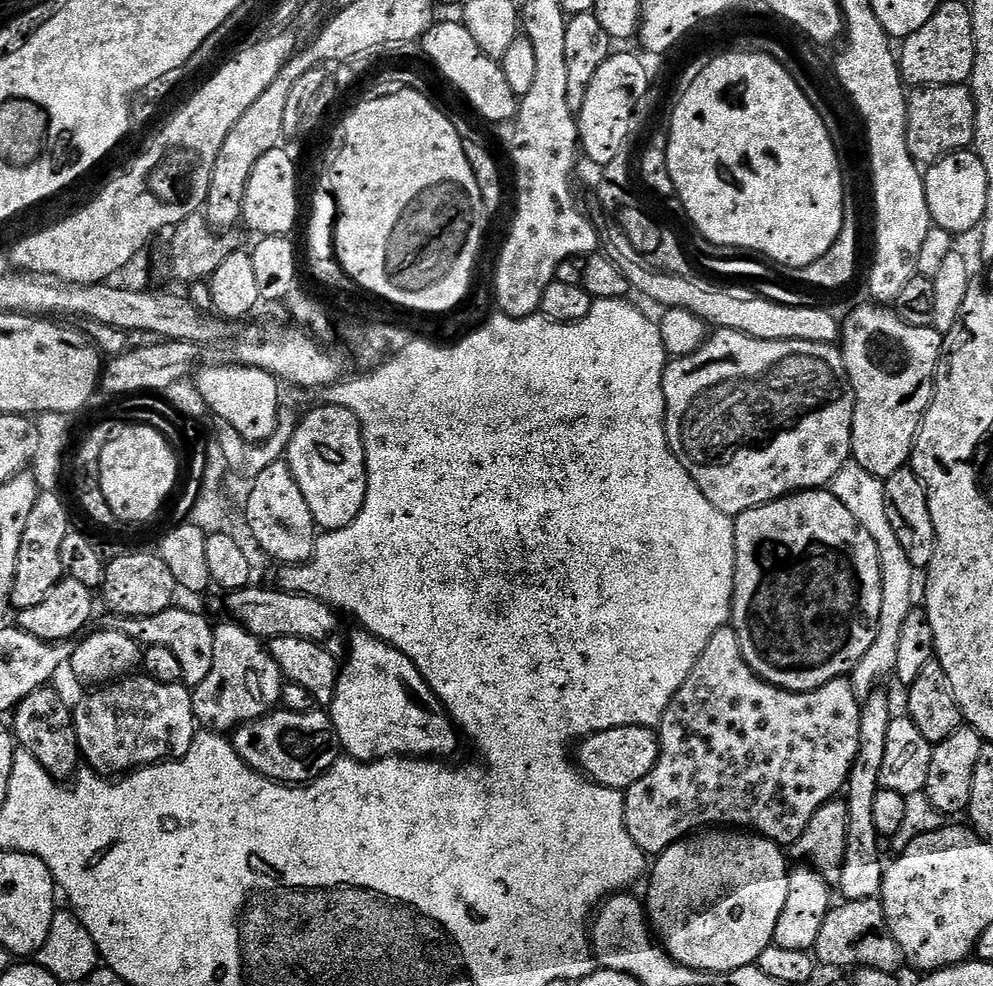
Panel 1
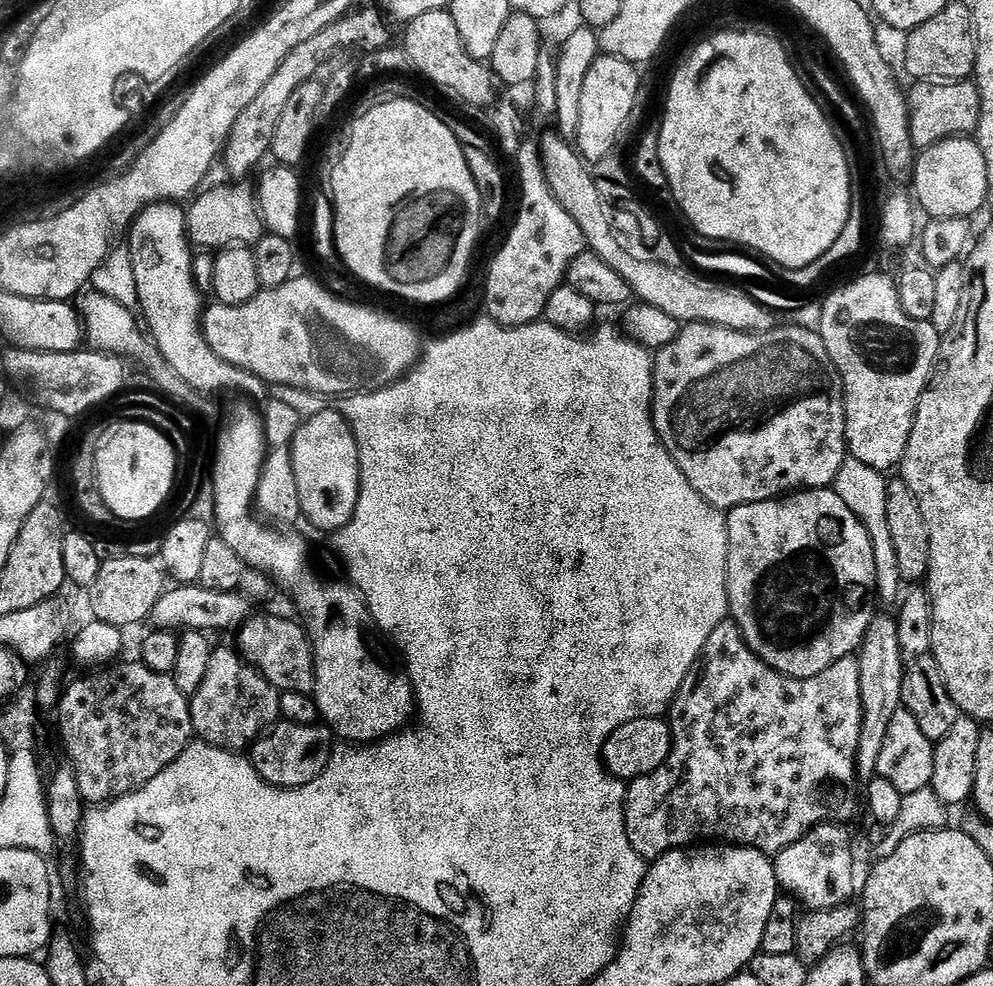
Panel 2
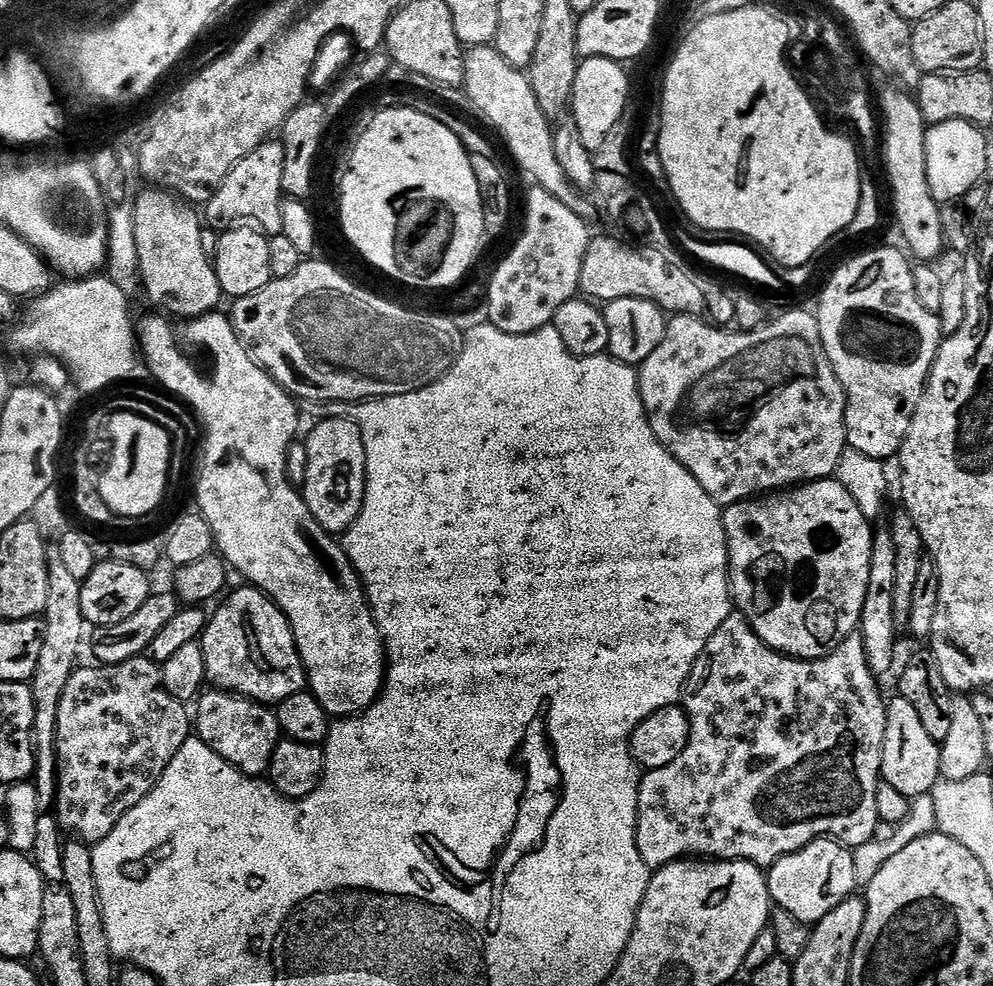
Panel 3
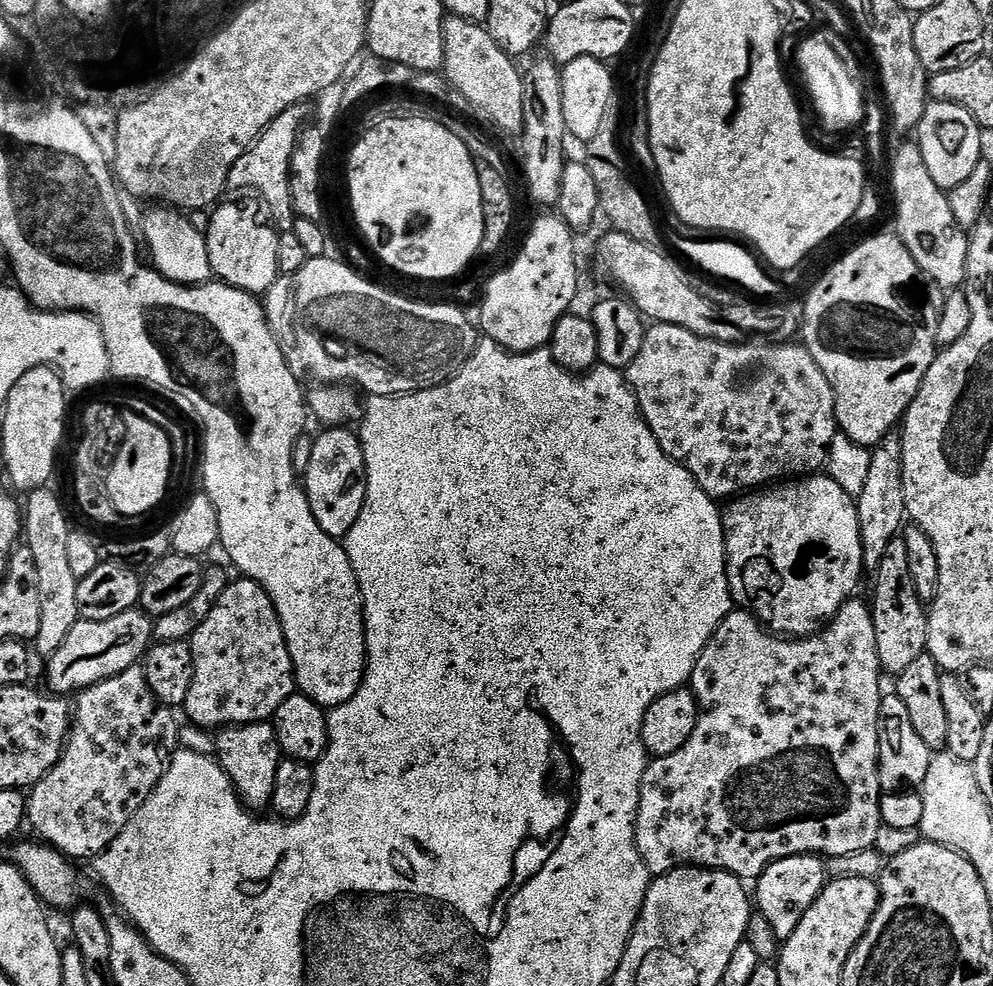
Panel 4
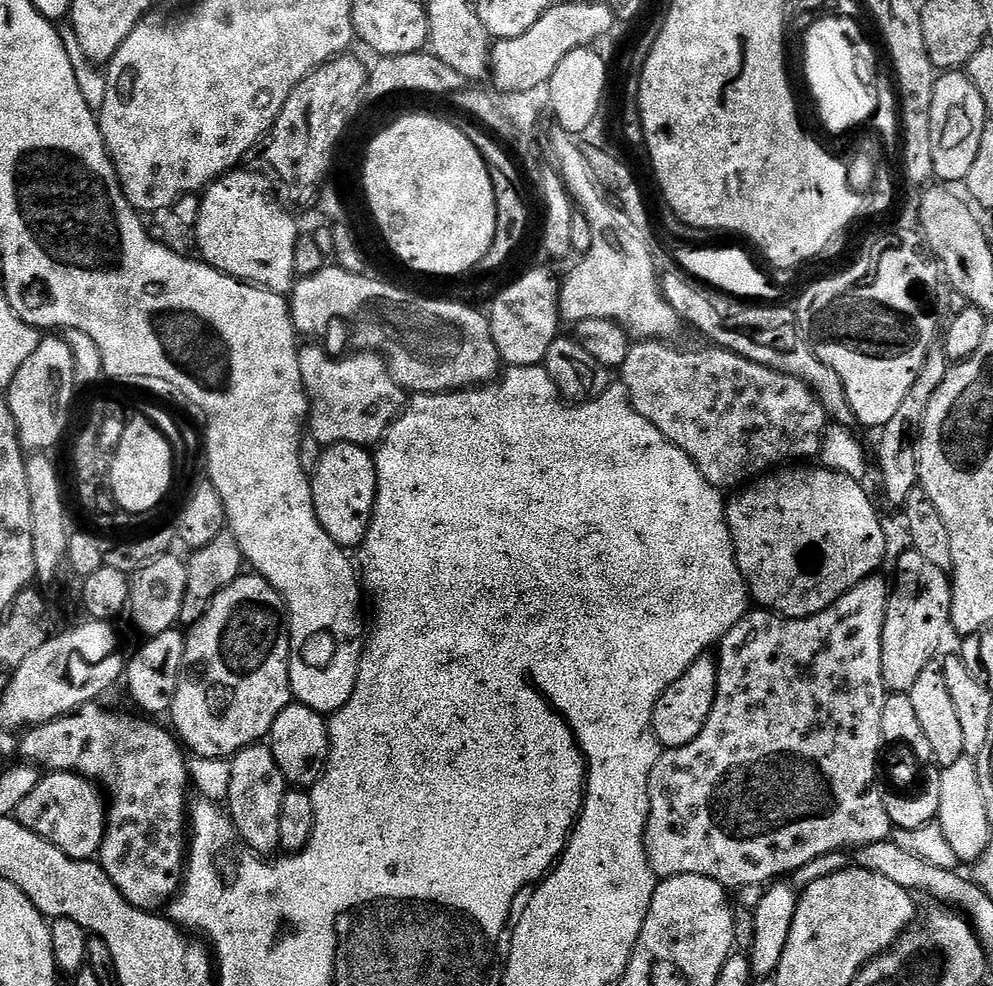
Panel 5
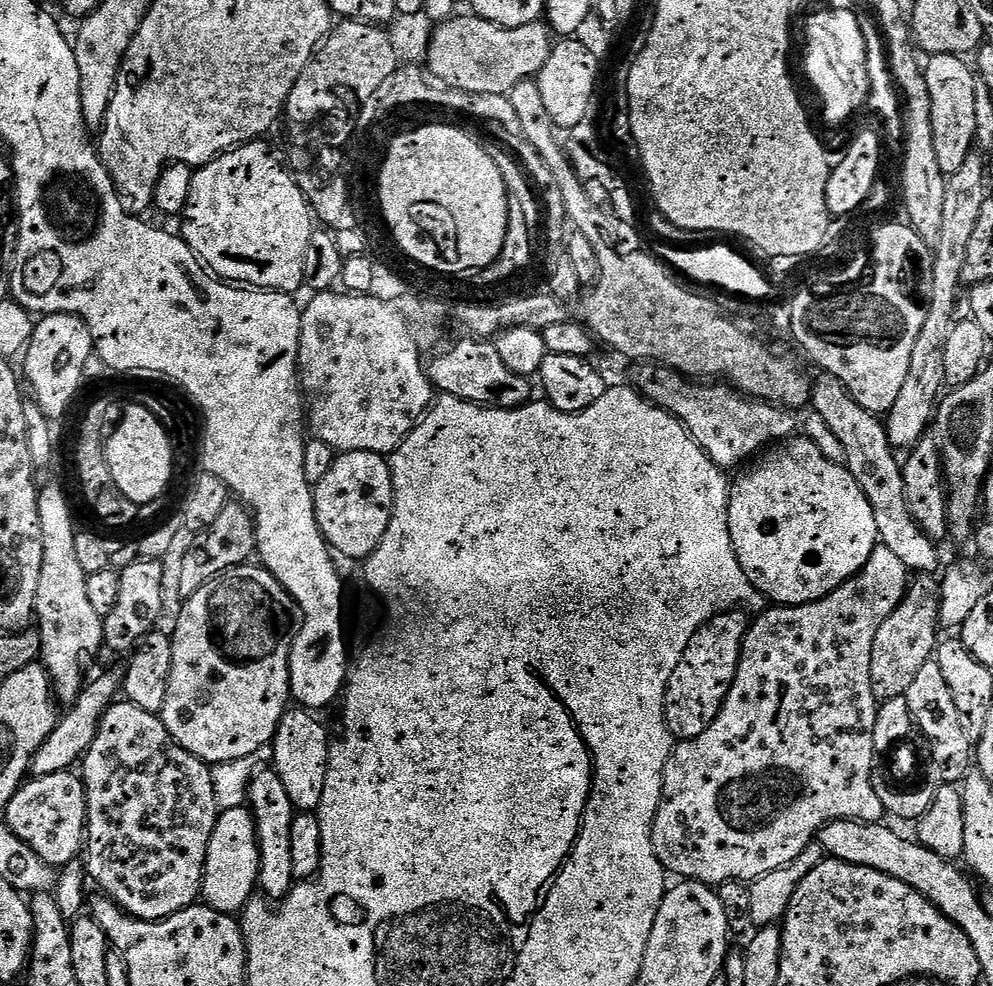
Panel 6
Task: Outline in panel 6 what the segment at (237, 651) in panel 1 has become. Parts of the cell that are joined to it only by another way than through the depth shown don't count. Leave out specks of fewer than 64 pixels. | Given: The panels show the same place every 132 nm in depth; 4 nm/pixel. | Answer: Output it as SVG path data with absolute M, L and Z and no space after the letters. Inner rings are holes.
M268 766L260 768L252 776L252 780L248 784L246 804L251 811L256 827L258 858L260 859L259 891L269 901L282 901L292 893L292 889L297 883L290 855L290 826L298 813L293 808L278 774Z

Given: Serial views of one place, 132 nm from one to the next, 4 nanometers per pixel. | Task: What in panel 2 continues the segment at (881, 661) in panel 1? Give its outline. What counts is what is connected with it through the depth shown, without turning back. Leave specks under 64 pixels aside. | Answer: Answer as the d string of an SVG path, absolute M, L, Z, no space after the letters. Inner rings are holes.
M845 458L836 475L834 490L846 506L866 526L870 534L870 542L874 546L874 570L876 571L876 594L881 601L899 601L902 596L902 581L898 574L898 557L894 551L894 537L890 535L890 521L886 518L886 498L888 497L889 477L885 473L874 470L874 466L866 466L866 462L858 462Z

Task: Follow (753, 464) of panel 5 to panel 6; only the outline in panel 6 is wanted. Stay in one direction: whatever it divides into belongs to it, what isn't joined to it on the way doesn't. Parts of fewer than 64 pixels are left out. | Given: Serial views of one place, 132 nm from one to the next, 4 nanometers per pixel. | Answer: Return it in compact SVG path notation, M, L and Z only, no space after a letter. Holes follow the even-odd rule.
M636 362L631 367L631 383L636 391L651 404L678 418L694 442L698 442L701 450L722 469L731 470L735 464L751 461L769 446L789 439L797 431L798 420L792 417L795 415L789 409L766 400L753 400L723 382L690 382L689 377L680 372L652 362Z

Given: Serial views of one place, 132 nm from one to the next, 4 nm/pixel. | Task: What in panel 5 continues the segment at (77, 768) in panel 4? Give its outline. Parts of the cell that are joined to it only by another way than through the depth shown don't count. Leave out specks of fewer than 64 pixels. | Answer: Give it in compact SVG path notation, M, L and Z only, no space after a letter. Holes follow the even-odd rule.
M48 772L18 805L14 819L58 846L71 860L92 860L99 853L108 825L106 796L93 781L75 772Z

